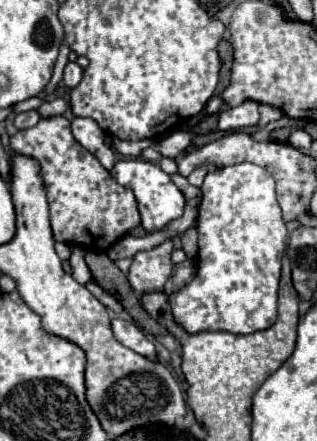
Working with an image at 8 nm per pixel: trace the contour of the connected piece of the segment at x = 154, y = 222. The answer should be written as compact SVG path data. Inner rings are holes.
M121 159L115 163L115 167L111 169L111 175L123 185L129 187L135 193L135 199L139 203L139 213L141 213L141 225L145 227L147 233L159 231L163 229L171 219L181 217L183 213L183 193L175 187L175 183L171 181L171 177L155 163L151 161L143 161L143 159Z

